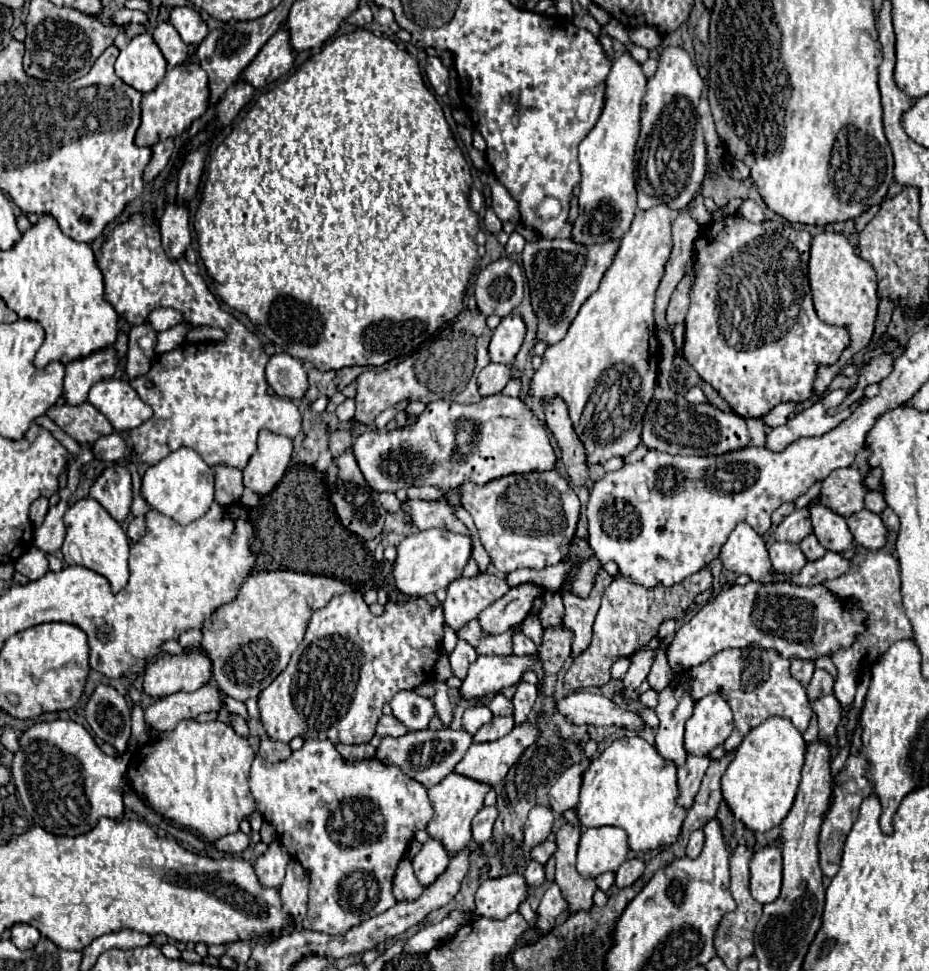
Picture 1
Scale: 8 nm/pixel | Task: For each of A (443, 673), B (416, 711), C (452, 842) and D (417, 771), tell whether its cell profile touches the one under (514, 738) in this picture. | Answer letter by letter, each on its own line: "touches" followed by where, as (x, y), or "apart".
A: apart
B: apart
C: touches (473, 779)
D: touches (461, 758)

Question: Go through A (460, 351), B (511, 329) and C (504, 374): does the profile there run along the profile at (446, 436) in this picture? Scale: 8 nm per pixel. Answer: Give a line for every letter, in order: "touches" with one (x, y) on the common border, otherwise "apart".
A: touches (454, 401)
B: apart
C: touches (491, 394)

